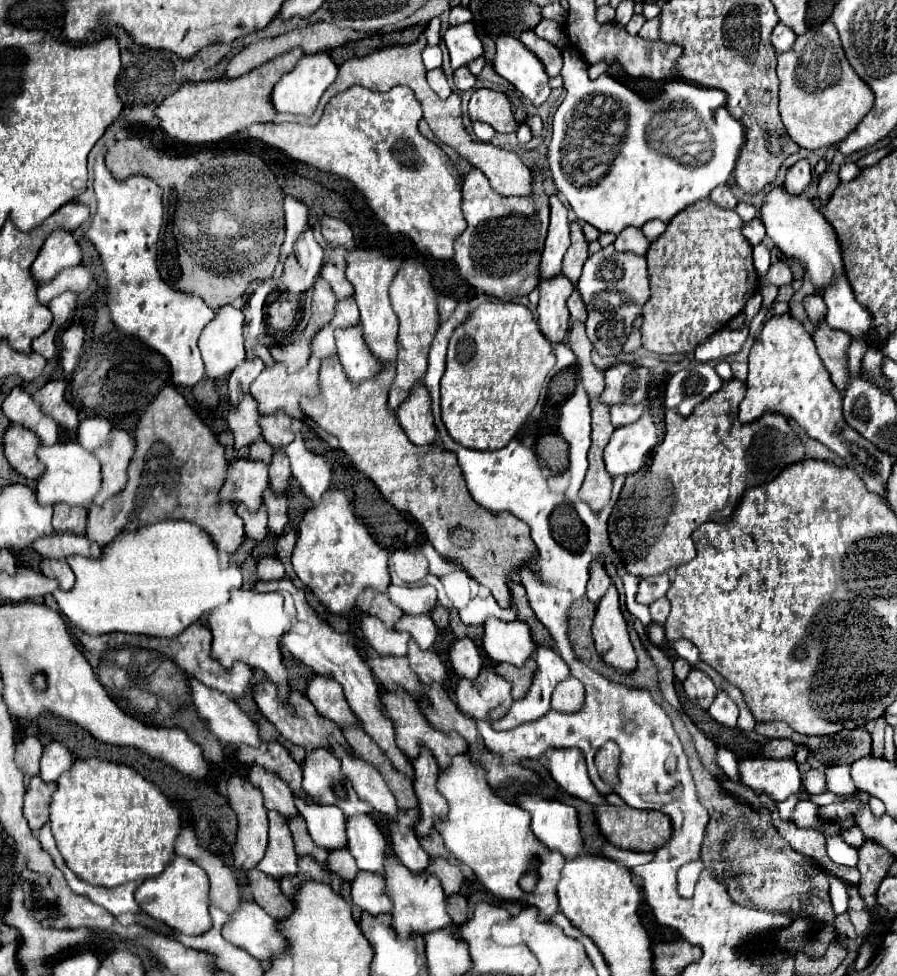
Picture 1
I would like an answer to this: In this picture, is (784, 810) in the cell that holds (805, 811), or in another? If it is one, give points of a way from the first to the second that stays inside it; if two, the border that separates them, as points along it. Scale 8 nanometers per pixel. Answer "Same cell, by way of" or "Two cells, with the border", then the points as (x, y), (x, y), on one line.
Two cells, with the border (790, 821), (791, 814), (793, 813), (793, 810), (795, 809), (797, 802), (800, 802), (800, 799), (802, 797)

